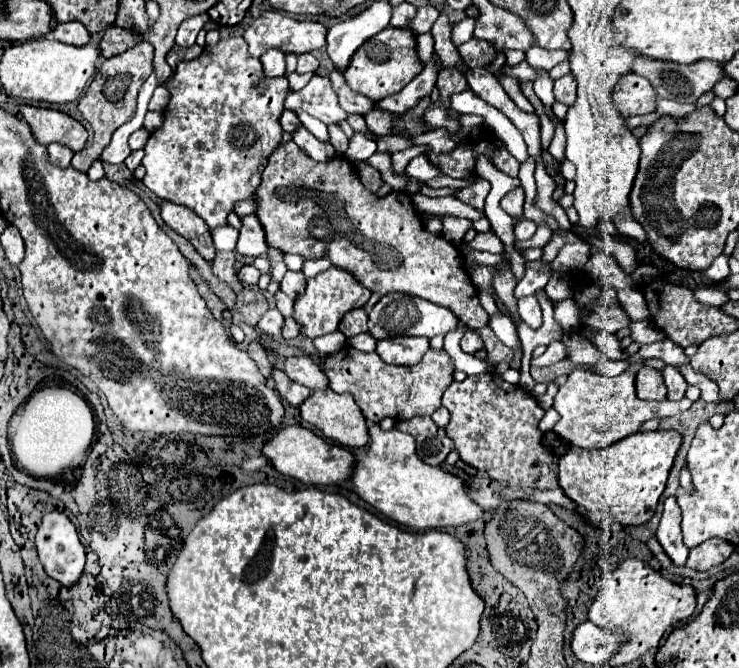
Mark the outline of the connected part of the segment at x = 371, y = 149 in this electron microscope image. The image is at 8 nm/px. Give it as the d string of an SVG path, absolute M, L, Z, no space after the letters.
M354 133L354 137L348 143L346 157L350 161L366 161L374 153L376 153L376 143L372 139L364 137L362 133Z

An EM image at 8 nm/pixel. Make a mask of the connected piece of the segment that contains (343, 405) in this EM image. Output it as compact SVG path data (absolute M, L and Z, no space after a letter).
M316 389L312 391L312 395L300 405L300 415L306 423L314 425L316 429L320 429L330 441L342 445L342 447L364 447L368 441L370 441L370 435L368 435L368 427L366 427L366 419L360 411L360 407L356 405L354 397L344 393L344 395L338 395L334 393L332 389Z

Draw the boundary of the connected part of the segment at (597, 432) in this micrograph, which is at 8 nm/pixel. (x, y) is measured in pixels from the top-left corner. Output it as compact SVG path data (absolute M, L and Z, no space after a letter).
M630 367L624 375L604 377L590 371L572 371L568 381L560 385L554 398L553 408L560 413L558 425L552 429L566 443L580 449L604 449L636 431L652 417L676 417L690 409L690 399L680 401L642 401L636 397L636 369Z

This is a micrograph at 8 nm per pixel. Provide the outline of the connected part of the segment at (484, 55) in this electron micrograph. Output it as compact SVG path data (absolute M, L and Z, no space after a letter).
M470 39L462 43L458 52L470 69L488 66L496 56L496 49L480 39Z

